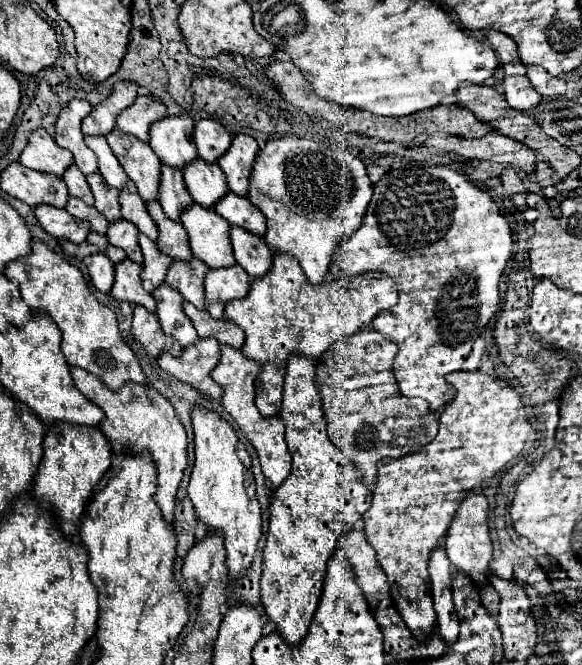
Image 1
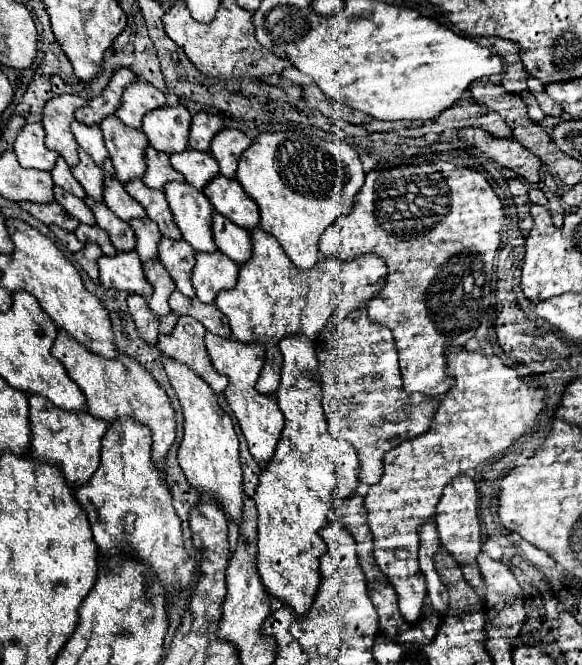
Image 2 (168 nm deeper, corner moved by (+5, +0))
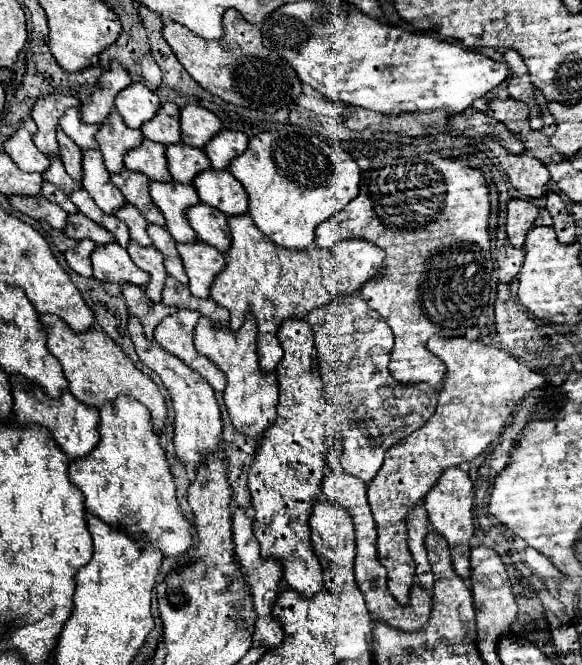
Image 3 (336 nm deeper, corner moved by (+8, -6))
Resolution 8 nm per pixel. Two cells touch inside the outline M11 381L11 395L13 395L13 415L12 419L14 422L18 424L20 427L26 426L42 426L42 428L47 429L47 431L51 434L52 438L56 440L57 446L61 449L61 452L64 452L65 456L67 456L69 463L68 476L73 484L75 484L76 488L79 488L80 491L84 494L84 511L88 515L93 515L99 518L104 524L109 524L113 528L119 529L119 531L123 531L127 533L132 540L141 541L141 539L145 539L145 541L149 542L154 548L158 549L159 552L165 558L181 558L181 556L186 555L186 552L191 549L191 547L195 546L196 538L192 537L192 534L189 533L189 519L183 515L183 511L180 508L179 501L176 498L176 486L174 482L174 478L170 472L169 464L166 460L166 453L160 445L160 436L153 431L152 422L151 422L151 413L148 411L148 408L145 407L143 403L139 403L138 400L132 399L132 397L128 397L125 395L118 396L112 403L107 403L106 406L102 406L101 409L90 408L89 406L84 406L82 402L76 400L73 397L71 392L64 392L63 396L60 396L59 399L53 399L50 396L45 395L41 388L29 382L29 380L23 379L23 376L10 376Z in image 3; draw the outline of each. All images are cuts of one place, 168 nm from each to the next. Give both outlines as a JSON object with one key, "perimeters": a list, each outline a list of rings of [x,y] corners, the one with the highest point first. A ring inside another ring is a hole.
{"perimeters":[[[[10,376],[10,381],[11,395],[14,400],[12,419],[18,426],[37,425],[47,429],[69,461],[85,458],[97,446],[100,440],[98,409],[84,406],[68,391],[64,392],[59,399],[53,399],[45,395],[41,388],[23,379],[23,376]]],[[[125,395],[98,409],[100,414],[100,440],[85,458],[69,463],[68,476],[76,488],[84,494],[84,511],[99,518],[104,524],[127,533],[132,540],[149,542],[165,558],[181,558],[195,546],[196,538],[189,533],[189,519],[183,515],[176,498],[176,486],[160,445],[160,436],[153,431],[151,413],[143,403]]]]}

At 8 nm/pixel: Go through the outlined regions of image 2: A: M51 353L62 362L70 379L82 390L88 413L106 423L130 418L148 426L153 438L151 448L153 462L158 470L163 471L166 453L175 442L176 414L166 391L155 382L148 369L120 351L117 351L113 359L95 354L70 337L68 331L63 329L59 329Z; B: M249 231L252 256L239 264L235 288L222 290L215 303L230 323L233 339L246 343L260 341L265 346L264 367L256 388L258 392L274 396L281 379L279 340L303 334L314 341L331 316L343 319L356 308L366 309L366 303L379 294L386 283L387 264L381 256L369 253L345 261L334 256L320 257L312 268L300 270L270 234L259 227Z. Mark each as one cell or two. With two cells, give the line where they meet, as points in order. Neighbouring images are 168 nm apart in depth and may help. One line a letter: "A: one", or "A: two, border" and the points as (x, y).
A: one
B: one

